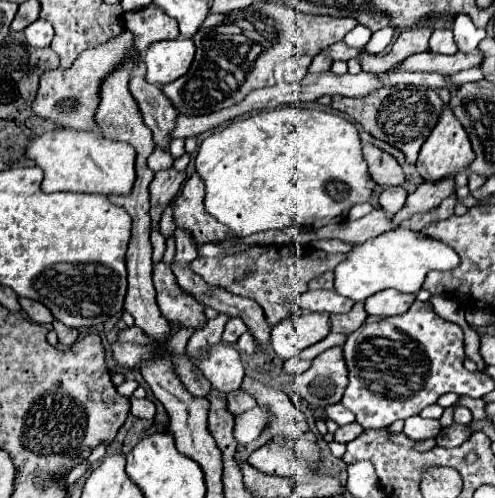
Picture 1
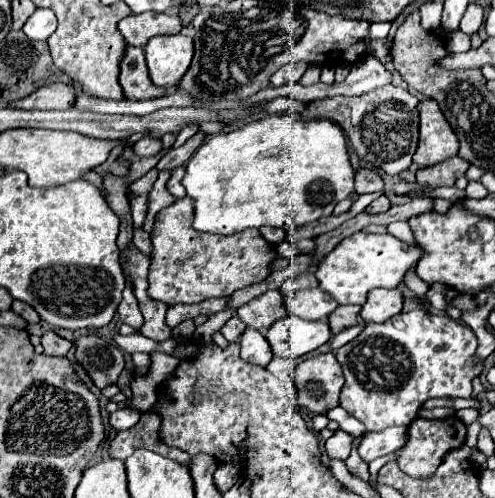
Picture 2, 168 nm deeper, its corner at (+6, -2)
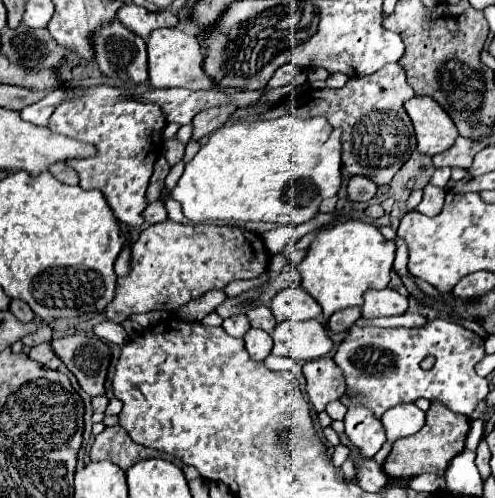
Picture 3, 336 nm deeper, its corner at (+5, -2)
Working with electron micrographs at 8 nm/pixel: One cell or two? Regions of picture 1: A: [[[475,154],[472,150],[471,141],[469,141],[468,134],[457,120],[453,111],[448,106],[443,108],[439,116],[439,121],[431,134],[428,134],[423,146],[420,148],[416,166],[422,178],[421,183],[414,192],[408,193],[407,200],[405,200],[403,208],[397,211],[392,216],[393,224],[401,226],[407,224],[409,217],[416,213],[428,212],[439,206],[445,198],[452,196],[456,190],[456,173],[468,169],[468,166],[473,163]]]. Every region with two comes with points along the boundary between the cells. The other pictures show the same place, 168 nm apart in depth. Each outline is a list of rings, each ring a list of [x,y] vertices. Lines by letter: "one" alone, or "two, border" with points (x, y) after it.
A: two, border (454, 174), (450, 173), (435, 181), (422, 181)

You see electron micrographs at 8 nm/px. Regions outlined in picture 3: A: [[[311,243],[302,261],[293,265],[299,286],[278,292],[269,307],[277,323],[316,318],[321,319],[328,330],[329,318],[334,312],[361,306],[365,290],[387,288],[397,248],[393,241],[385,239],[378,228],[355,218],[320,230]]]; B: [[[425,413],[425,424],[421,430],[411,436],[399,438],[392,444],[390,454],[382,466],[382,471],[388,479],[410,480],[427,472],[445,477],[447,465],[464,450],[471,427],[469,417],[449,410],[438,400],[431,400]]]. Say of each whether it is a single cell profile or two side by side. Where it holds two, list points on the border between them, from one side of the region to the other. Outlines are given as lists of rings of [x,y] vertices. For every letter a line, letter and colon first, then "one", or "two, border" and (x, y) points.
A: two, border (299, 286), (321, 308), (321, 318)
B: one

